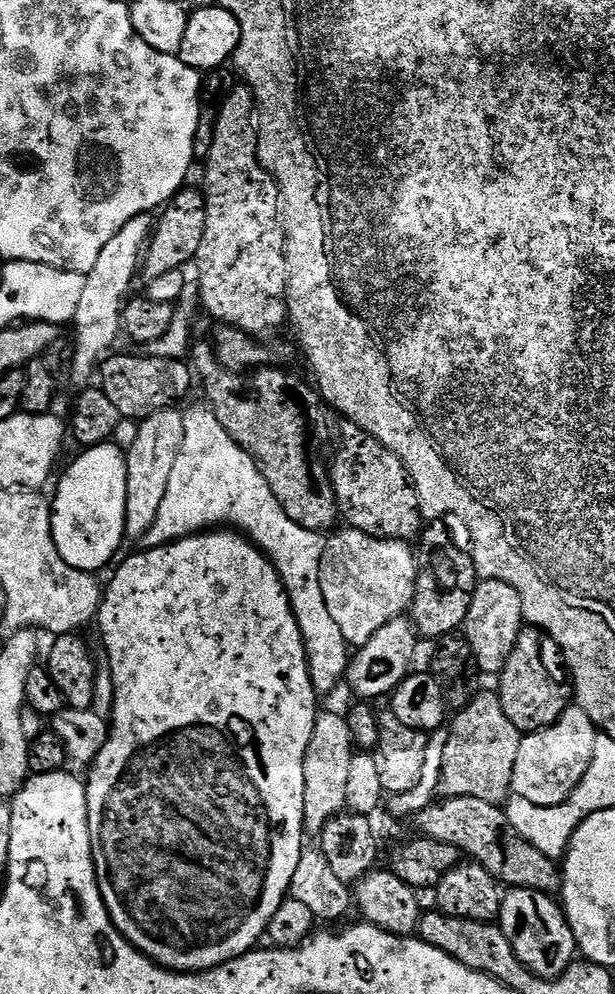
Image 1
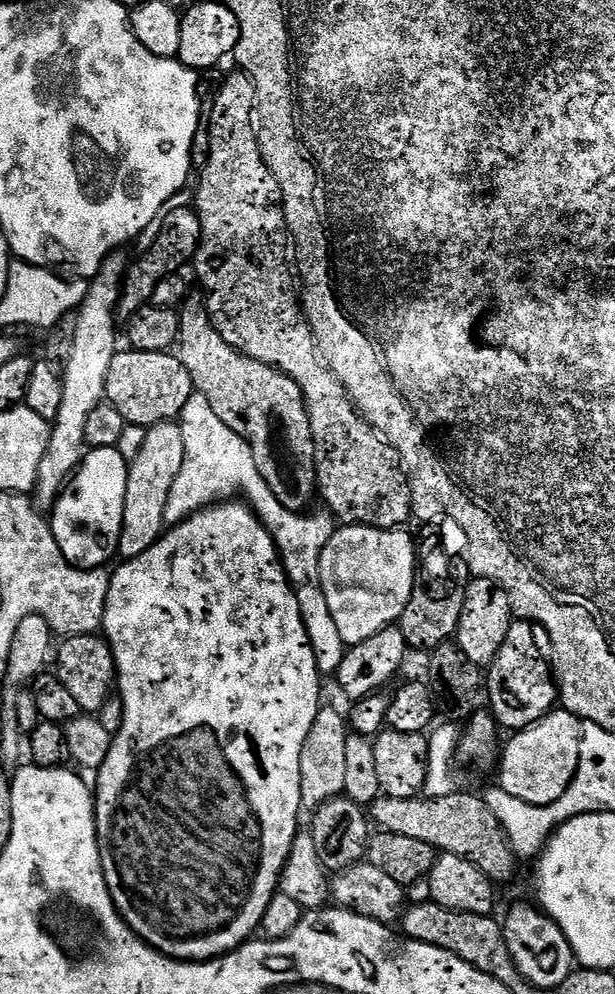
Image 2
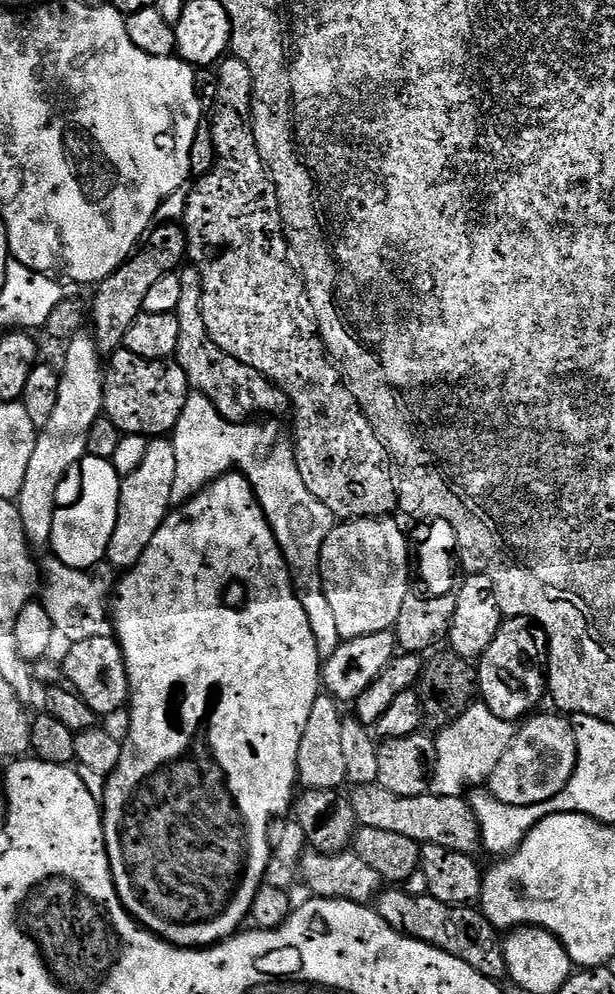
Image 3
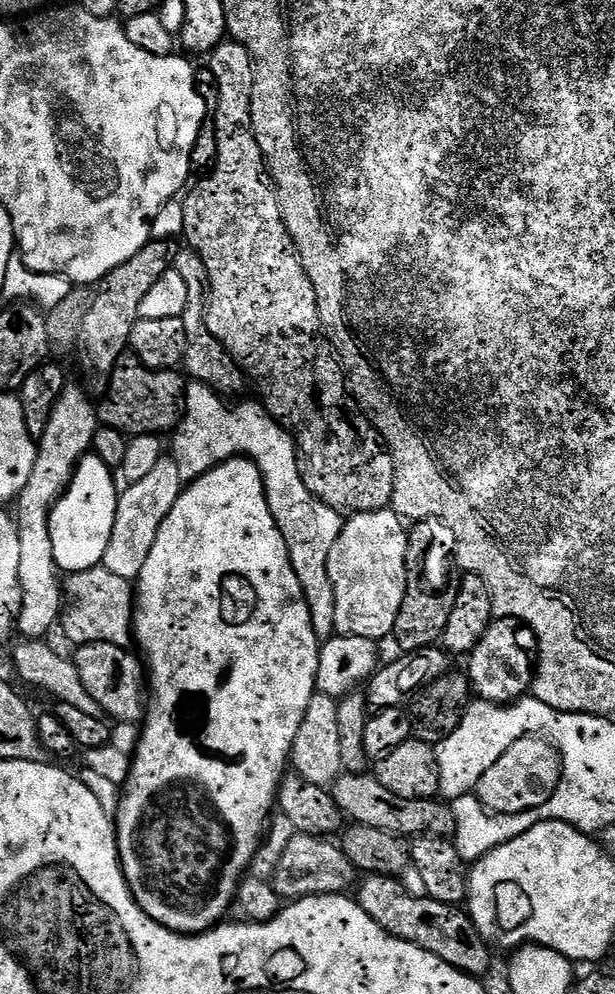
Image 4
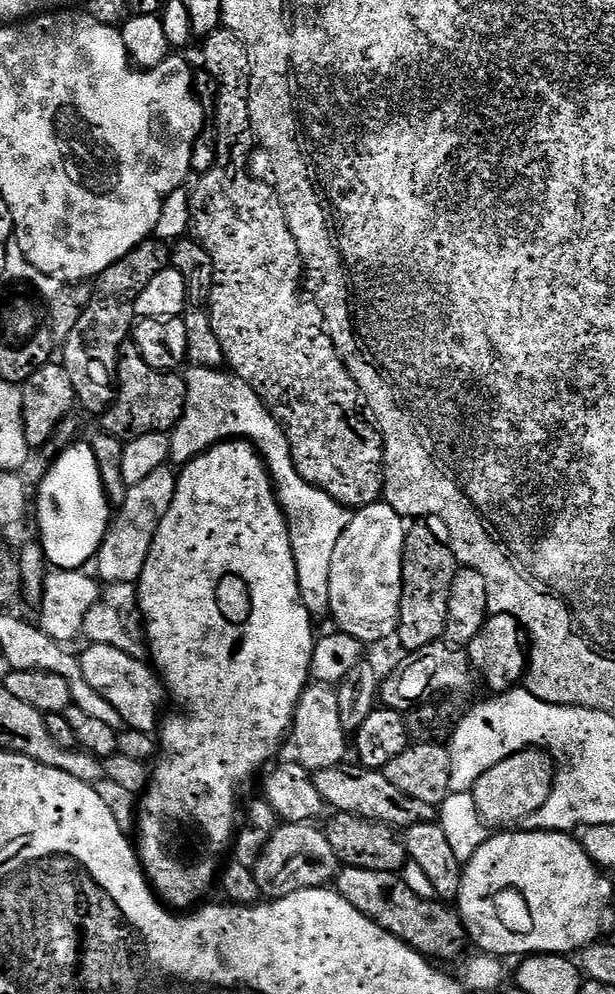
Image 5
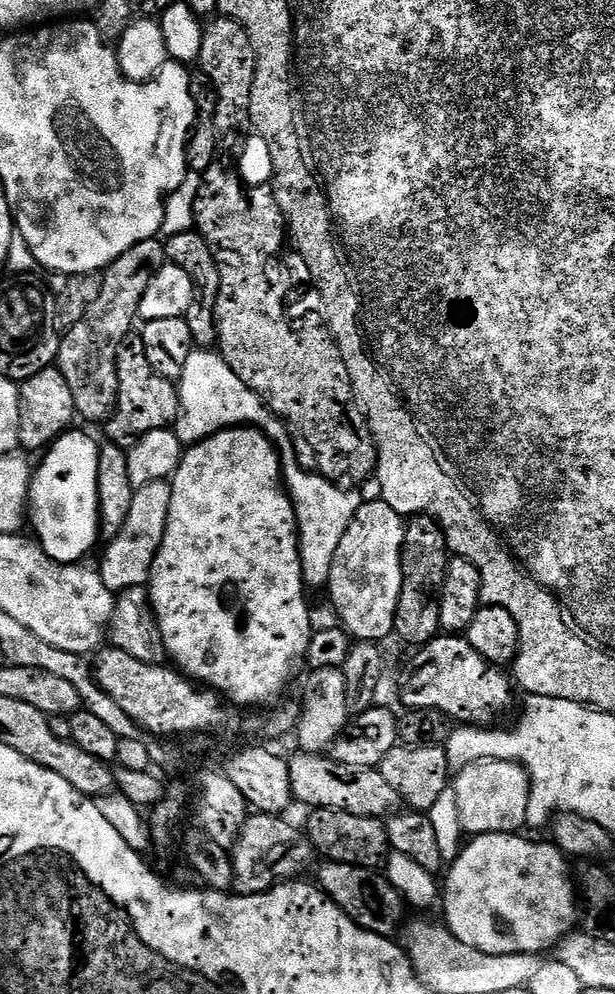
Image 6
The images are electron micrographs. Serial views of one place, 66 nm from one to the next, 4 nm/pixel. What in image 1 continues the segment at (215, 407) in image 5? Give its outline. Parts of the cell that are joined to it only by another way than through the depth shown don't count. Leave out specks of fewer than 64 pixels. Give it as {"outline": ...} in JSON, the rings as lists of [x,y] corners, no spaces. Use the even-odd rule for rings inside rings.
{"outline":[[[211,407],[187,409],[184,412],[186,438],[182,442],[182,454],[178,454],[178,462],[174,462],[174,474],[170,474],[170,482],[166,486],[166,498],[162,498],[162,506],[158,509],[158,518],[154,518],[154,526],[144,535],[144,548],[157,548],[184,536],[194,536],[209,530],[227,526],[248,537],[278,570],[284,588],[288,591],[288,600],[292,604],[292,613],[298,622],[298,630],[304,639],[304,653],[308,656],[308,673],[317,693],[332,692],[345,679],[350,663],[350,645],[342,638],[341,628],[334,623],[330,609],[326,606],[326,597],[322,595],[320,581],[320,563],[324,553],[325,537],[314,530],[306,530],[298,526],[282,510],[278,498],[270,490],[266,478],[262,478],[260,465],[254,463],[250,454],[246,454],[230,438],[230,434],[218,422]]]}

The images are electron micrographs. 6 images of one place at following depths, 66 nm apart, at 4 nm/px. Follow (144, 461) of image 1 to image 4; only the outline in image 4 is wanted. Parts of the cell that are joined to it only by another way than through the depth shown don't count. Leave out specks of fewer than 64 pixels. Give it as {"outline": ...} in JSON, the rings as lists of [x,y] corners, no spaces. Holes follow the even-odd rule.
{"outline":[[[161,458],[151,467],[150,474],[144,475],[138,482],[127,485],[119,493],[114,530],[106,546],[102,567],[110,570],[110,574],[118,574],[118,578],[126,578],[133,582],[139,578],[142,566],[146,566],[146,554],[150,554],[150,546],[154,546],[154,538],[158,538],[158,526],[162,526],[166,514],[170,514],[174,502],[178,502],[185,483],[182,474],[178,474],[176,461]]]}

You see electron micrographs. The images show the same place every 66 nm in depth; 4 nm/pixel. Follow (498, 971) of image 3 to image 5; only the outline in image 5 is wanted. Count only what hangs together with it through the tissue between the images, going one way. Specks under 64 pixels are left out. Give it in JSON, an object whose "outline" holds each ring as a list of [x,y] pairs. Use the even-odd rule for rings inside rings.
{"outline":[[[345,865],[337,871],[334,886],[340,896],[368,917],[370,922],[394,934],[394,938],[409,944],[415,952],[421,952],[423,956],[452,960],[455,956],[463,957],[464,947],[469,947],[468,932],[460,921],[457,909],[447,908],[444,905],[447,903],[437,902],[435,899],[423,900],[421,896],[414,894],[414,890],[410,890],[410,886],[404,884],[403,875]]]}

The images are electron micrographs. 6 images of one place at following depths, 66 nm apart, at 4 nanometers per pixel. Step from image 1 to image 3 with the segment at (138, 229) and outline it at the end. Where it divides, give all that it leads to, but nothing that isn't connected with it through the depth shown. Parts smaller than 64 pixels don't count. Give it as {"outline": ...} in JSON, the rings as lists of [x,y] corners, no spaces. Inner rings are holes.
{"outline":[[[81,330],[70,342],[70,351],[66,354],[64,367],[59,369],[60,385],[58,386],[58,403],[54,405],[54,414],[44,428],[39,429],[34,448],[34,458],[30,458],[30,467],[26,470],[26,482],[22,482],[22,490],[18,497],[18,507],[22,514],[22,524],[29,541],[33,545],[47,545],[52,539],[54,514],[58,507],[56,495],[60,492],[60,483],[68,476],[68,471],[75,469],[85,456],[89,455],[88,439],[90,426],[102,415],[104,410],[104,373],[102,367],[102,353],[98,347],[98,340],[91,331]]]}

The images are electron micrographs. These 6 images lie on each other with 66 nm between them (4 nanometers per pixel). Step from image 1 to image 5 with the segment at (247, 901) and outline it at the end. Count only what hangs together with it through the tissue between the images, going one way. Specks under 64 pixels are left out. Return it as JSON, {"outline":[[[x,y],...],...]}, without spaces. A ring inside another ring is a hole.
{"outline":[[[239,438],[223,440],[222,443],[207,448],[200,456],[195,456],[189,464],[185,464],[179,469],[174,490],[174,502],[170,502],[170,510],[166,510],[166,518],[162,518],[162,522],[158,526],[158,534],[154,534],[154,542],[150,546],[146,566],[138,581],[138,595],[140,615],[144,618],[151,663],[154,665],[171,703],[173,700],[180,707],[180,712],[174,713],[173,716],[165,715],[159,725],[158,755],[150,768],[148,787],[139,797],[139,800],[141,799],[140,829],[137,830],[136,836],[134,835],[134,847],[138,853],[140,867],[143,868],[149,885],[157,897],[169,909],[192,910],[205,899],[203,896],[207,894],[212,879],[214,881],[217,879],[218,868],[216,870],[215,856],[222,855],[232,840],[232,831],[236,828],[236,795],[239,794],[240,787],[256,771],[259,773],[269,763],[267,760],[275,754],[280,739],[283,736],[285,739],[289,735],[300,695],[310,683],[312,655],[318,639],[317,633],[312,633],[314,618],[306,610],[300,597],[298,574],[290,546],[288,519],[284,517],[280,502],[276,498],[276,489],[272,486],[268,468],[253,444]]]}

